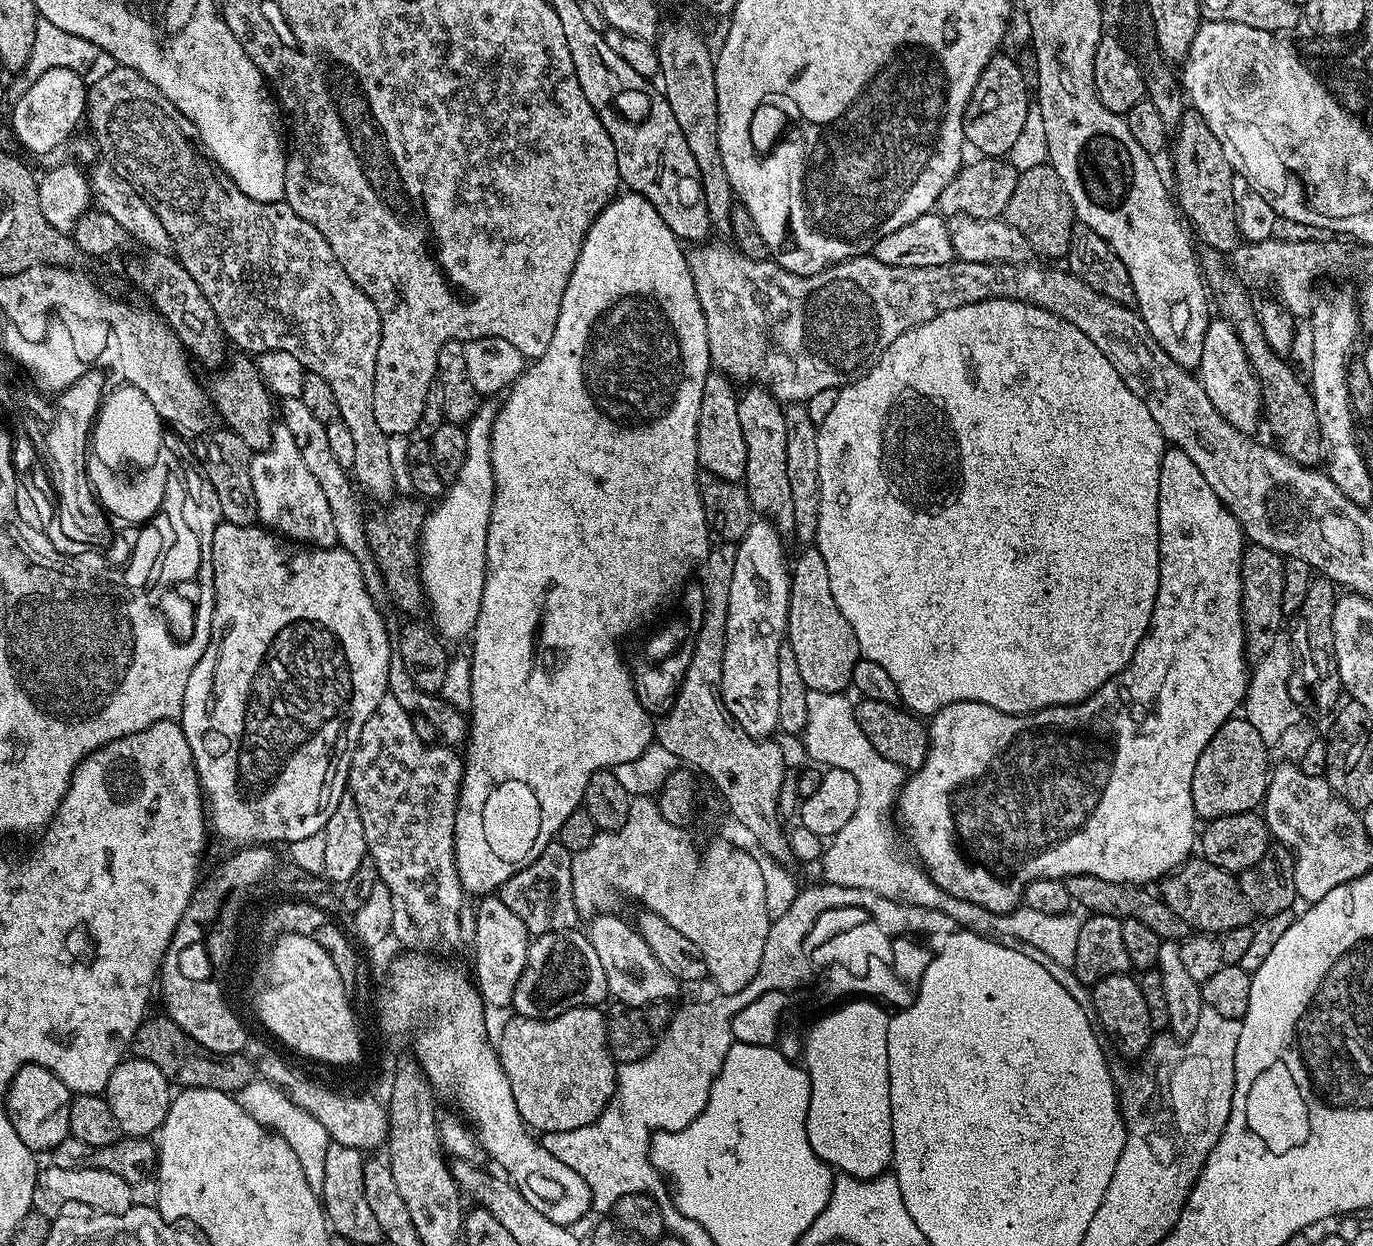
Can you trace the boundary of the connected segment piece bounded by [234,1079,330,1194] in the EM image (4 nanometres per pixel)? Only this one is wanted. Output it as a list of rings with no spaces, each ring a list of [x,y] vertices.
[[[264,1079],[264,1086],[249,1086],[248,1084],[248,1090],[242,1094],[242,1098],[234,1099],[242,1100],[242,1110],[246,1110],[246,1114],[250,1114],[250,1118],[254,1118],[254,1122],[267,1128],[269,1132],[275,1132],[277,1136],[288,1134],[284,1141],[286,1146],[290,1146],[290,1150],[294,1150],[294,1154],[298,1157],[298,1162],[302,1166],[302,1174],[306,1174],[306,1182],[310,1182],[310,1186],[318,1194],[323,1193],[326,1178],[326,1156],[330,1143],[326,1126],[322,1126],[322,1122],[318,1122],[318,1118],[314,1118],[314,1114],[306,1114],[306,1110],[302,1110],[302,1106],[298,1106],[292,1101],[283,1088],[276,1087],[266,1079]]]

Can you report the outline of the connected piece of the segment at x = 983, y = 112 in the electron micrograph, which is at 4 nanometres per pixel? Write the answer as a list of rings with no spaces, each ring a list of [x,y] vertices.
[[[993,55],[980,71],[964,107],[964,139],[988,158],[1000,158],[1020,140],[1028,124],[1028,84],[1008,56]]]

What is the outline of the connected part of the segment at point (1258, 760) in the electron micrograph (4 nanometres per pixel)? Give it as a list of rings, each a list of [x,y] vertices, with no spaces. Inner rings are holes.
[[[1230,718],[1210,738],[1206,750],[1194,766],[1192,801],[1197,817],[1205,821],[1220,816],[1242,814],[1259,809],[1265,803],[1270,777],[1269,745],[1262,742],[1262,734],[1243,718]],[[1237,719],[1237,720],[1236,720]],[[1260,804],[1260,807],[1258,807]]]

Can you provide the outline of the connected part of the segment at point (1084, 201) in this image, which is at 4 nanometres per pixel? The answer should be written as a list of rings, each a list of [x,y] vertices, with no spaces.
[[[1078,40],[1072,45],[1060,44],[1060,48],[1048,46],[1048,52],[1034,52],[1034,58],[1040,63],[1040,124],[1044,127],[1047,159],[1058,178],[1062,178],[1066,194],[1070,194],[1077,221],[1083,227],[1094,230],[1094,234],[1101,236],[1114,250],[1114,254],[1122,258],[1134,286],[1135,307],[1146,322],[1150,334],[1154,334],[1158,346],[1162,346],[1162,350],[1166,350],[1166,354],[1170,354],[1170,358],[1181,368],[1196,370],[1200,366],[1210,323],[1210,292],[1206,287],[1198,252],[1192,249],[1192,240],[1184,229],[1185,221],[1178,215],[1173,193],[1172,196],[1168,193],[1152,161],[1155,159],[1149,152],[1142,150],[1138,142],[1134,142],[1134,134],[1130,134],[1127,119],[1119,112],[1112,112],[1100,100],[1094,80],[1095,57],[1096,52],[1088,52]]]

